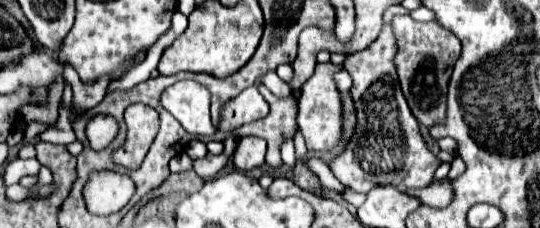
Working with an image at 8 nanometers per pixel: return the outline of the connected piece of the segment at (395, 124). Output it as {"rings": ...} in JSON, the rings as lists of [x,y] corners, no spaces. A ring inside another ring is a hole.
{"rings":[[[385,25],[381,29],[377,41],[373,41],[367,49],[349,55],[347,61],[343,63],[343,69],[351,71],[351,79],[353,79],[351,99],[353,99],[353,107],[355,107],[355,115],[357,115],[357,125],[355,125],[355,133],[353,133],[351,141],[345,145],[345,151],[341,155],[337,155],[335,159],[331,159],[327,165],[333,171],[333,175],[351,191],[369,191],[379,185],[391,185],[399,191],[427,187],[433,181],[435,169],[441,165],[441,161],[435,157],[435,153],[431,153],[429,147],[425,145],[419,123],[411,115],[411,109],[405,103],[405,97],[399,89],[397,71],[393,65],[395,51],[397,51],[395,35],[391,31],[391,25]]]}

